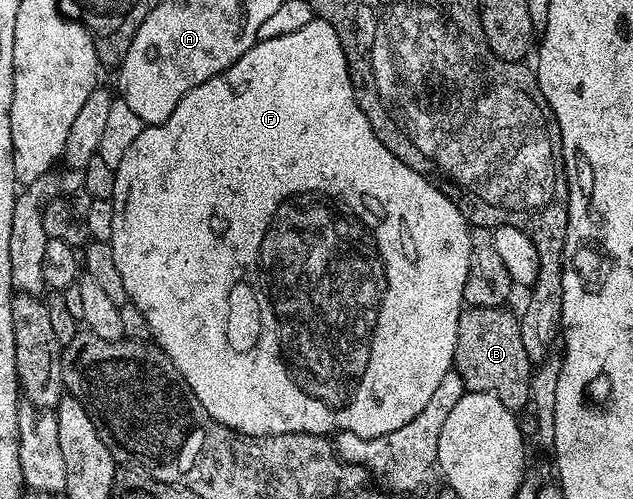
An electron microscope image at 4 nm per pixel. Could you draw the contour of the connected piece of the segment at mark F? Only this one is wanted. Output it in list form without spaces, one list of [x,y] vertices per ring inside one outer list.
[[[313,18],[302,26],[302,30],[294,30],[294,34],[282,34],[278,38],[269,40],[257,40],[242,58],[238,58],[224,72],[219,72],[214,78],[194,86],[174,106],[174,114],[166,118],[166,122],[161,124],[149,124],[134,138],[130,145],[130,150],[126,150],[126,155],[122,157],[122,162],[116,167],[116,177],[114,178],[114,194],[111,198],[114,206],[114,234],[111,238],[111,246],[114,250],[114,263],[118,266],[118,274],[122,274],[122,286],[126,286],[126,294],[130,303],[138,306],[142,310],[142,318],[146,318],[146,323],[150,325],[152,340],[157,348],[161,348],[174,362],[176,369],[184,376],[184,381],[190,386],[190,390],[206,406],[206,410],[218,422],[230,426],[236,432],[242,432],[245,436],[273,436],[274,434],[286,434],[287,432],[309,432],[310,434],[335,434],[337,432],[353,432],[362,438],[378,438],[382,434],[390,434],[390,430],[402,430],[406,422],[418,418],[422,414],[422,406],[434,398],[434,390],[446,378],[446,374],[453,371],[454,346],[458,338],[458,318],[465,307],[464,287],[468,281],[468,271],[470,270],[470,238],[472,233],[466,217],[460,212],[458,206],[454,204],[442,192],[433,185],[422,174],[416,173],[406,166],[406,162],[399,161],[390,150],[374,134],[366,114],[356,101],[352,79],[348,73],[348,63],[346,54],[342,50],[342,42],[330,26],[330,22],[319,18]]]

